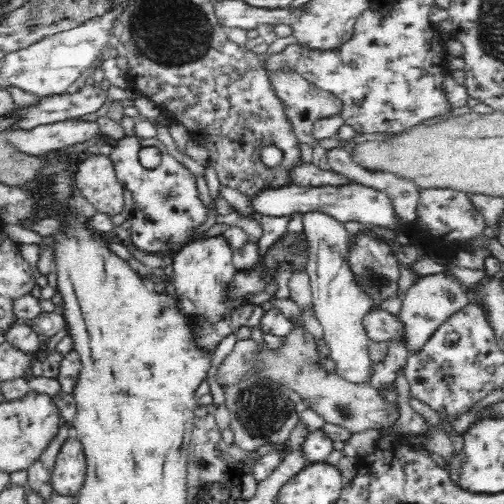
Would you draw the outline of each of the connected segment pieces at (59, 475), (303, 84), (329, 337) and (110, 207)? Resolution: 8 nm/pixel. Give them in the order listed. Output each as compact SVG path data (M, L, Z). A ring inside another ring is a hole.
M68 437L57 454L51 479L55 492L62 496L78 496L84 486L87 460L83 444Z
M278 70L278 72L271 73L270 83L276 89L278 97L282 99L286 106L286 115L288 120L292 122L292 128L294 128L294 134L298 137L298 142L307 144L312 148L312 163L316 167L322 170L331 170L326 158L326 149L320 146L320 143L314 137L314 123L318 120L326 118L334 118L334 116L341 116L344 114L344 103L340 98L334 94L319 90L310 85L306 80L298 77L296 72L286 72L286 70Z
M320 212L304 215L303 230L308 244L304 267L311 281L315 316L323 327L323 340L335 364L333 372L346 382L369 385L375 363L370 359L368 342L371 338L363 318L369 313L370 299L354 283L352 271L346 262L346 242L351 234L346 231L344 223Z
M106 156L80 158L76 161L75 171L75 185L92 204L96 214L113 218L126 210L124 189L116 181L114 167Z

